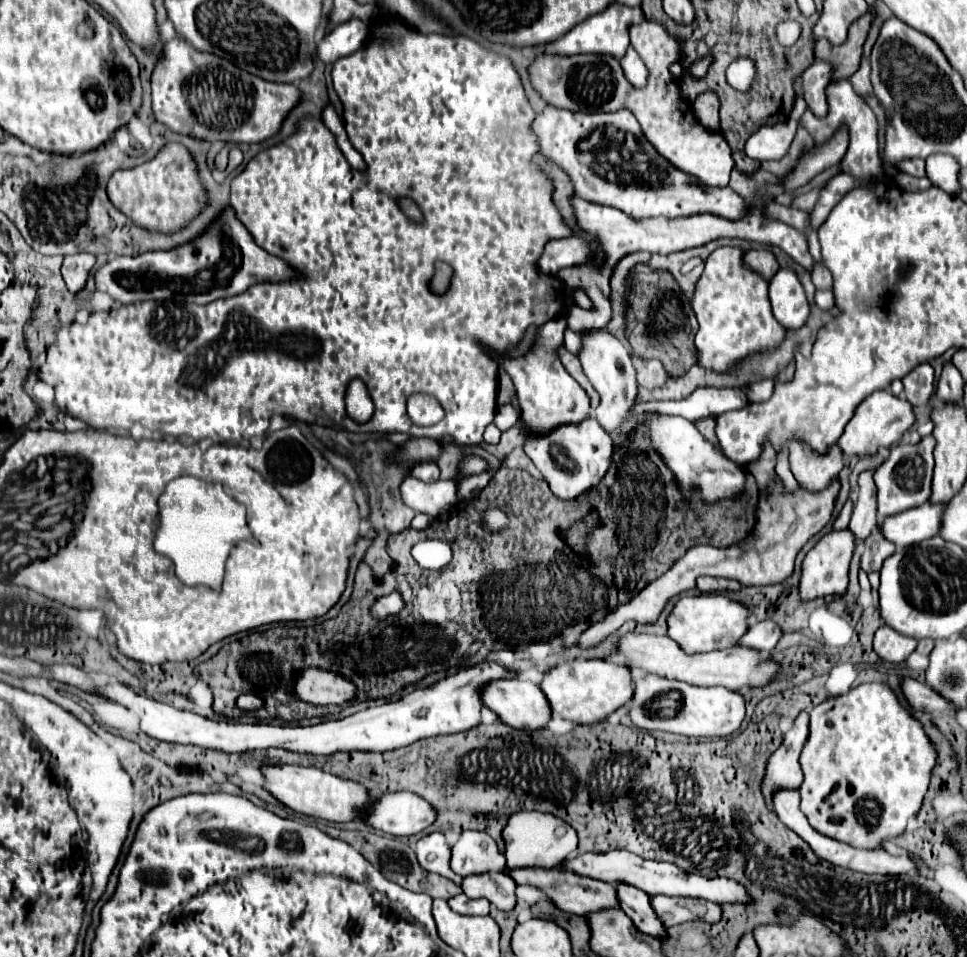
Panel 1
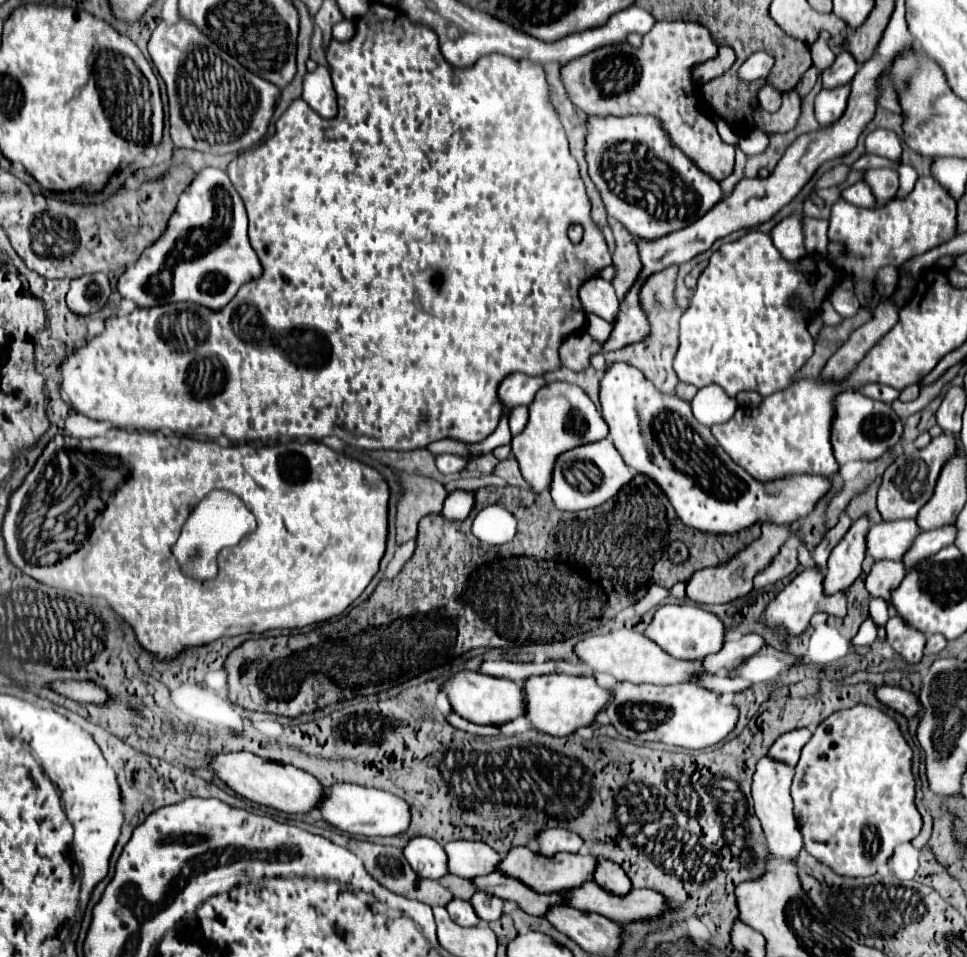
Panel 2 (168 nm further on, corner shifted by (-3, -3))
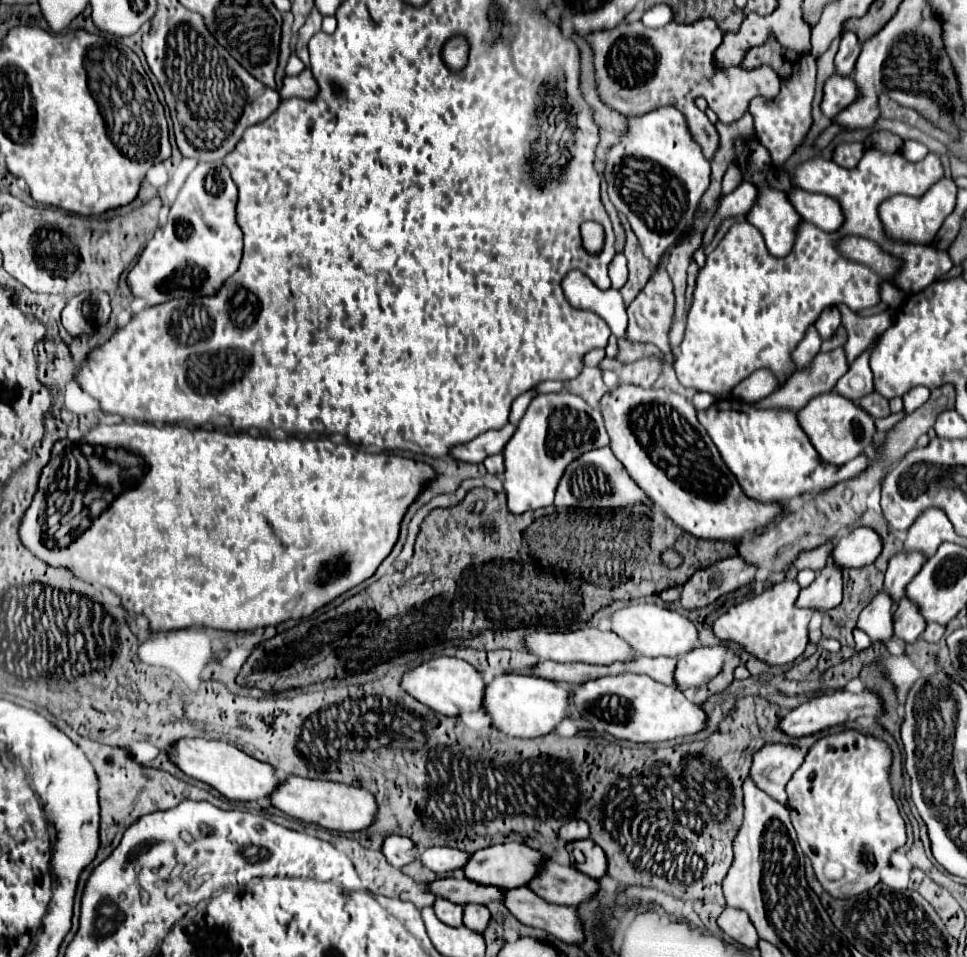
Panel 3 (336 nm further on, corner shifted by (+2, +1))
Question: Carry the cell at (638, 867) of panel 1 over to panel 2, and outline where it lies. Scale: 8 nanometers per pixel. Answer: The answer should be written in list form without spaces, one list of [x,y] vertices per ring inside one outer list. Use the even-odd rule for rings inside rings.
[[[517,846],[501,858],[501,866],[497,866],[497,872],[505,876],[513,876],[519,882],[525,882],[525,886],[529,886],[539,894],[553,894],[553,892],[577,888],[583,882],[587,882],[593,876],[595,862],[597,862],[595,856],[581,856],[581,854],[555,854],[553,858],[545,858],[543,854],[537,854],[527,846]]]

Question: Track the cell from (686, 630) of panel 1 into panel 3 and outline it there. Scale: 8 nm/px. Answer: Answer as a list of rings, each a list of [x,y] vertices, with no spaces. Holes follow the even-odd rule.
[[[634,604],[618,610],[612,616],[612,630],[622,638],[626,638],[626,642],[636,650],[636,654],[650,656],[650,658],[656,658],[656,656],[680,658],[686,652],[690,652],[698,642],[698,630],[690,622],[690,618],[662,604]]]

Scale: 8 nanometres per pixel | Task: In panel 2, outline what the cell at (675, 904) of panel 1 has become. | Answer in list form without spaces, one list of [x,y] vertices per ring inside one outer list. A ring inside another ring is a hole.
[[[593,880],[585,882],[585,886],[577,886],[577,890],[565,890],[561,894],[563,898],[567,898],[565,906],[585,912],[597,912],[617,922],[633,922],[639,918],[659,916],[669,908],[665,898],[655,890],[643,888],[631,890],[625,896],[617,896],[601,890],[601,886],[597,886]]]

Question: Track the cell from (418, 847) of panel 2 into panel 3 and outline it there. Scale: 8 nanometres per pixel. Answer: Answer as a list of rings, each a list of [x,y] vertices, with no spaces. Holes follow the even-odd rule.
[[[386,836],[384,844],[382,844],[382,852],[388,858],[388,862],[396,868],[404,868],[408,864],[412,864],[416,858],[412,856],[412,850],[416,848],[416,844],[408,838],[408,836]]]

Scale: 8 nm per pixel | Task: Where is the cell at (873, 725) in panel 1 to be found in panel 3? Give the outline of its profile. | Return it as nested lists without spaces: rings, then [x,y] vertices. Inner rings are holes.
[[[846,728],[838,734],[828,734],[816,740],[786,786],[788,810],[792,812],[790,818],[798,832],[800,848],[810,858],[822,888],[834,898],[850,898],[874,888],[880,880],[880,870],[890,860],[890,854],[906,844],[906,820],[898,810],[890,784],[892,758],[894,754],[888,742],[874,734]]]

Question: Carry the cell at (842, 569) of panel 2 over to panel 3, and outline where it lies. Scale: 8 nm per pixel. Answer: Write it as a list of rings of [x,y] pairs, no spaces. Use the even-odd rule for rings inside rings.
[[[828,560],[816,580],[804,588],[798,596],[800,608],[816,608],[820,612],[830,610],[842,602],[842,568]]]

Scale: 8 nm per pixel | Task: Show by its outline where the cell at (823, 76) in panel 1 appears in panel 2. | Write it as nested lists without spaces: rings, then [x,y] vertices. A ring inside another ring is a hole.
[[[847,50],[841,52],[833,66],[829,66],[823,72],[823,88],[833,88],[833,86],[841,86],[841,84],[849,84],[853,80],[857,72],[857,62],[853,58],[853,54],[849,54]],[[853,74],[853,76],[851,76]]]

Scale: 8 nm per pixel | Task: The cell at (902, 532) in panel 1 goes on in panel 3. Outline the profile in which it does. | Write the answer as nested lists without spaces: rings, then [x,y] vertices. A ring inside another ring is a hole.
[[[858,526],[838,540],[836,548],[832,550],[832,558],[842,568],[860,568],[874,562],[880,552],[882,536],[872,528]]]

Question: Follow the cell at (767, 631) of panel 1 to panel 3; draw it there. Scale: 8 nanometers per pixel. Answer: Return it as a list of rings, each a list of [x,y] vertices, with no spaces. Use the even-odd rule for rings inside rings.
[[[718,644],[718,646],[704,646],[704,648],[694,648],[692,652],[684,654],[678,660],[676,668],[676,686],[686,690],[686,688],[698,688],[710,682],[714,676],[718,676],[724,668],[728,656],[728,646]]]

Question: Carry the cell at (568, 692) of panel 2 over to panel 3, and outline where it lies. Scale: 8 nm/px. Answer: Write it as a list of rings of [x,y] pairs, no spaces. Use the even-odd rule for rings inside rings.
[[[504,674],[488,684],[484,710],[492,718],[494,726],[502,732],[518,738],[538,738],[550,734],[566,716],[570,708],[572,688],[532,674]]]

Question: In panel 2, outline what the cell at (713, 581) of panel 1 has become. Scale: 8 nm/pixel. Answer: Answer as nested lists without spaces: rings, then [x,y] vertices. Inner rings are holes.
[[[765,524],[763,534],[759,540],[749,544],[745,550],[741,550],[737,556],[733,556],[727,564],[705,568],[693,574],[693,578],[687,582],[687,598],[699,604],[725,604],[735,598],[741,598],[751,592],[753,578],[769,566],[769,562],[779,554],[779,548],[791,538],[791,526],[775,526]]]

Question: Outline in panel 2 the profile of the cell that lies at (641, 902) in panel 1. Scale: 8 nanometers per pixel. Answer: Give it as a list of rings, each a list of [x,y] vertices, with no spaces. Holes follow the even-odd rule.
[[[597,860],[597,870],[595,870],[595,882],[603,888],[609,890],[613,894],[627,894],[631,890],[631,882],[627,878],[627,874],[623,872],[621,866],[617,866],[613,860]]]

